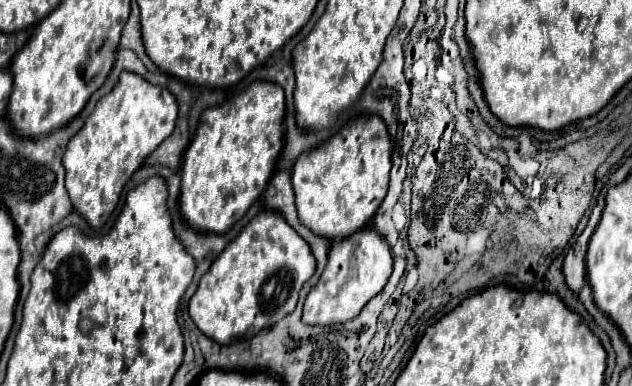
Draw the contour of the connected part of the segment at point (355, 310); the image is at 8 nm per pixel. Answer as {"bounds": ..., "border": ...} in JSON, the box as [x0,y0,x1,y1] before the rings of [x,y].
{"bounds":[302,228,392,324],"border":[[[364,228],[346,240],[334,242],[328,252],[328,264],[304,302],[302,320],[306,324],[338,324],[356,318],[366,302],[386,286],[390,274],[392,252],[376,230]]]}

